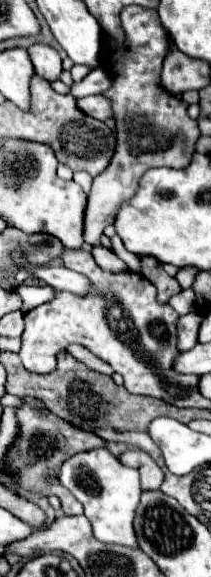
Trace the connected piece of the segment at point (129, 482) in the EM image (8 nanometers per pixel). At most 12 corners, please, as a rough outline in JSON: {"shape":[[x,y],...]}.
{"shape":[[106,447],[62,463],[94,537],[138,547],[138,471]]}

